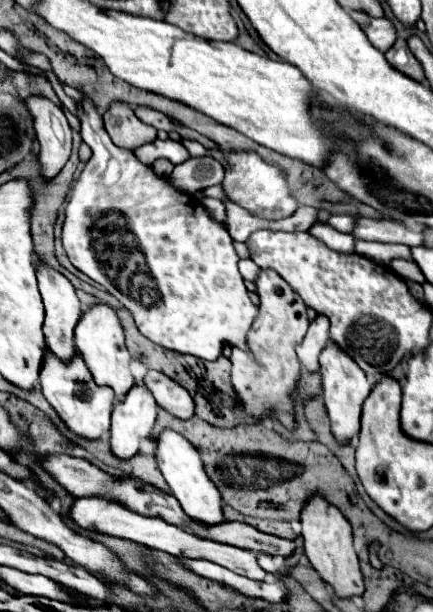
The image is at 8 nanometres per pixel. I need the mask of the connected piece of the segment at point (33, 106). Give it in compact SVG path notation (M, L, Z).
M31 95L25 105L33 117L33 127L41 145L39 161L45 179L55 177L71 155L71 127L61 107L41 95Z

